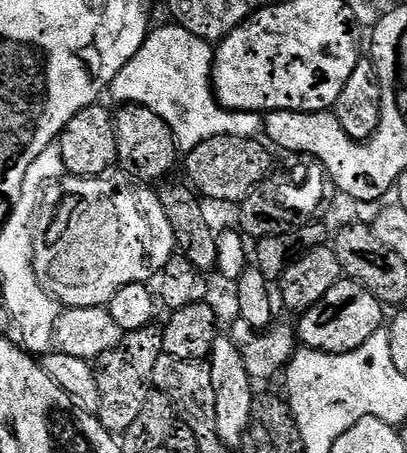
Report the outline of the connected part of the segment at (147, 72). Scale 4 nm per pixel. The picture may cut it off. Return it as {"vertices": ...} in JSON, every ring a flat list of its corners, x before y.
{"vertices":[[179,24,172,26,160,26,151,31,148,39,138,48,134,60,114,76,110,87,110,95,116,104,131,104,145,106,150,112,158,112,162,120,174,132,179,149,187,152,193,150,198,144,210,140,214,136,238,136,239,138,256,138,262,130,262,118,259,113,251,110,228,110,221,106,216,98,216,91,212,88,212,60,214,50,203,38,194,36]]}

